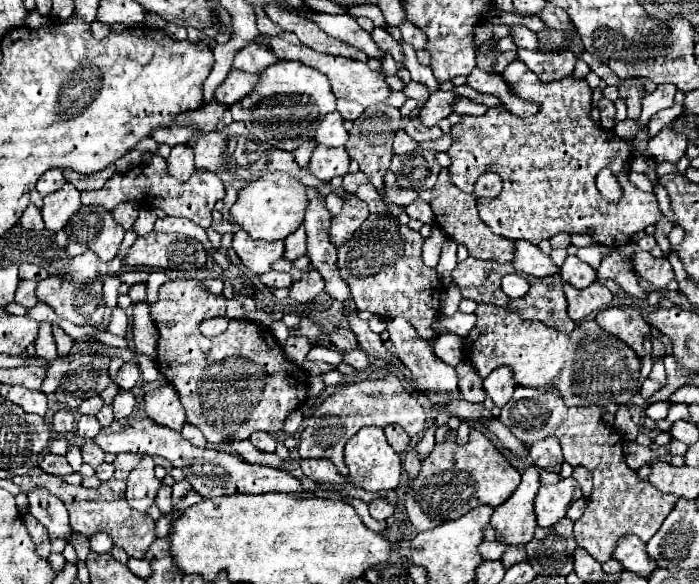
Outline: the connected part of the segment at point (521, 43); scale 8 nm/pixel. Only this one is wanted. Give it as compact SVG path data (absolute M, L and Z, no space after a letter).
M512 26L512 38L516 40L518 48L528 48L528 50L540 50L540 40L538 34L532 32L526 26Z

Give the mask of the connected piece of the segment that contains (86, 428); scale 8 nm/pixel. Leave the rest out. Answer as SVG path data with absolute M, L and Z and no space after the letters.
M80 416L78 420L78 436L82 438L96 438L96 432L100 432L102 426L94 416Z

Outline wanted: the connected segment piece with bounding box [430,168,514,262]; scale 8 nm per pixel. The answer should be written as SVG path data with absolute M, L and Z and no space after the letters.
M448 168L440 170L438 182L432 188L432 194L434 194L434 198L432 198L430 206L432 206L432 212L436 216L436 224L448 234L448 238L456 240L458 244L464 244L468 248L470 256L474 256L474 258L482 258L482 260L490 258L496 262L510 262L512 260L512 252L514 252L512 240L508 240L504 236L496 236L488 226L484 226L484 222L480 220L478 210L476 210L476 196L466 194L460 188L456 188L450 182Z

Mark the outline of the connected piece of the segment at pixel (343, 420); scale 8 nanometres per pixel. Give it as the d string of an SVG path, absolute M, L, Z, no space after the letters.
M376 370L374 376L348 384L348 386L338 386L334 390L326 387L322 404L314 411L312 416L304 420L304 428L300 432L300 442L298 442L298 454L300 458L328 458L336 464L340 474L348 476L348 470L344 466L344 444L364 426L378 426L386 428L388 424L400 424L412 438L418 436L422 430L426 430L426 412L418 398L408 392L402 382L394 376L388 374L386 370Z

